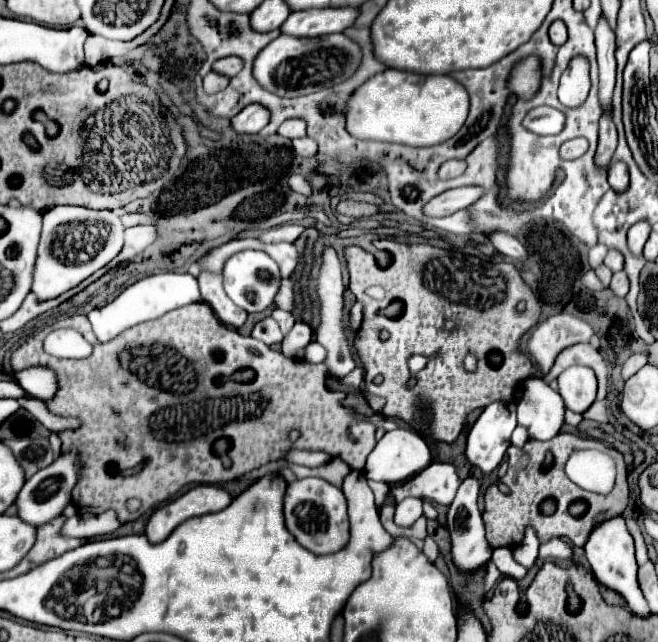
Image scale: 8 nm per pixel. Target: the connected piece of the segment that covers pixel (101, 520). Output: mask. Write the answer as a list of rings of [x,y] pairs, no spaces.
[[[106,511],[102,515],[74,515],[64,523],[62,533],[68,537],[80,537],[80,539],[92,539],[100,535],[114,533],[122,523],[116,517],[116,511]]]

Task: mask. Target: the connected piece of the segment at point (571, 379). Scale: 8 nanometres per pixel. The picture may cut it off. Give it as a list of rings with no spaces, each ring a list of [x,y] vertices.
[[[574,365],[558,377],[564,405],[574,413],[584,413],[596,399],[596,375],[590,367]]]

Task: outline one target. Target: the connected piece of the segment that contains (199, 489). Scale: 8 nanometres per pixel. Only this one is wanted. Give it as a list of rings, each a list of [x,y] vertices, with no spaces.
[[[196,485],[182,497],[156,509],[146,525],[150,543],[162,543],[182,521],[222,511],[232,503],[232,495],[218,485]]]

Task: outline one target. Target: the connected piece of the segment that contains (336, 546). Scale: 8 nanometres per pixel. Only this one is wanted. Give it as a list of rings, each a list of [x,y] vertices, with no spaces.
[[[316,477],[296,479],[288,483],[284,495],[284,517],[286,529],[296,537],[296,541],[316,555],[340,551],[350,537],[350,523],[346,513],[346,497],[332,483]]]

